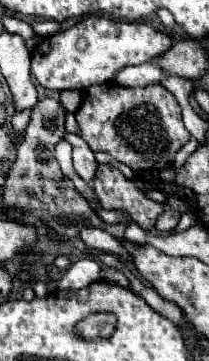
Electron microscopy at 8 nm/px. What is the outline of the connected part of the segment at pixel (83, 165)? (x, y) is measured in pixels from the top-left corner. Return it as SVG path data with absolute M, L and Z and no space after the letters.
M78 136L78 156L74 156L74 170L88 184L94 182L96 170L98 170L98 162L96 162L90 146L80 136Z

